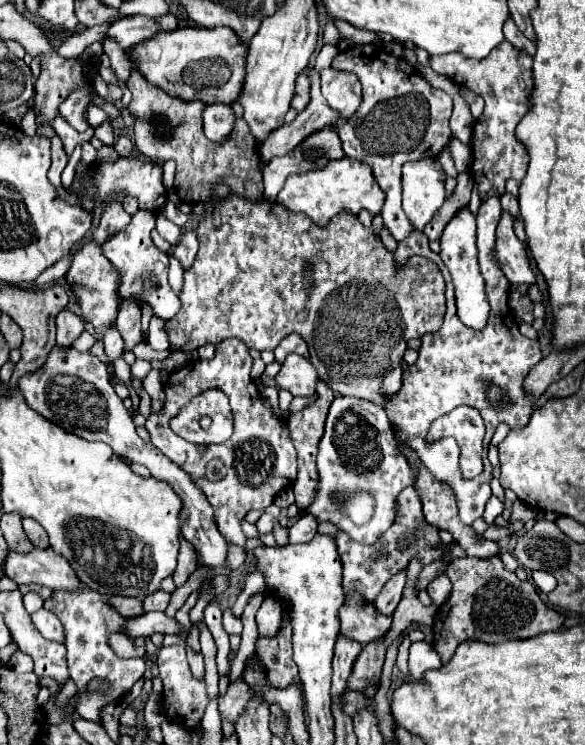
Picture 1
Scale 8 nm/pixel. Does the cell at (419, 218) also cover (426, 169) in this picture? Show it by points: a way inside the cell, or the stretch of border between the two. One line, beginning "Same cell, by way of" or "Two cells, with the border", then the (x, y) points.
Same cell, by way of (422, 219), (431, 200)

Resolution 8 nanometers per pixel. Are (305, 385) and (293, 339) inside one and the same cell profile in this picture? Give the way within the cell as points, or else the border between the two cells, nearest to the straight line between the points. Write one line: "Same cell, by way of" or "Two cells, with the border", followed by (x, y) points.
Two cells, with the border (282, 365), (285, 361), (285, 358), (292, 353), (300, 354), (302, 357), (308, 359)

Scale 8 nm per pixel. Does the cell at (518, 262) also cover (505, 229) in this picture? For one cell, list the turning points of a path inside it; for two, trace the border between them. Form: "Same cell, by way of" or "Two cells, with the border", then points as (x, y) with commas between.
Same cell, by way of (513, 260)

